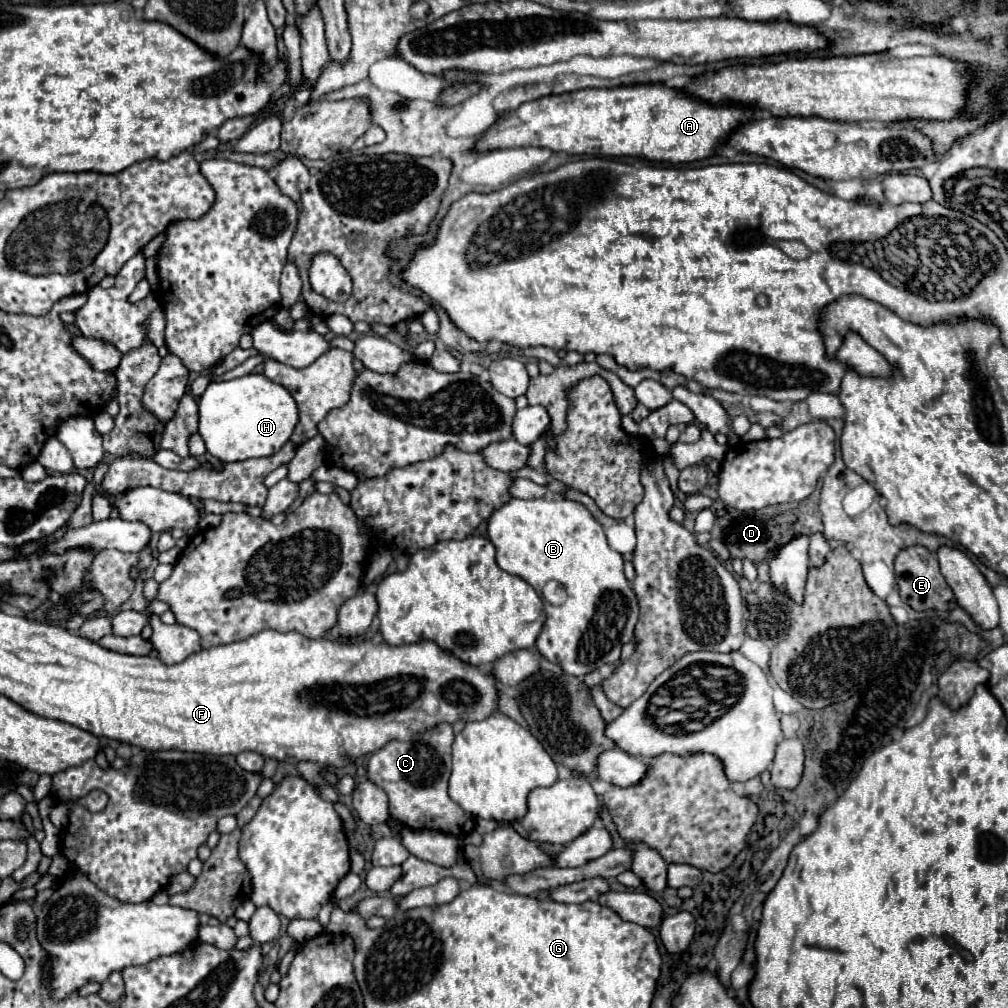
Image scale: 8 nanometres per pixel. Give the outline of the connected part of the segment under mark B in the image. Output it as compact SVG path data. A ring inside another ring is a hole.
M511 499L497 509L487 523L487 535L497 547L497 563L503 571L527 581L537 593L541 593L541 597L543 588L549 583L558 582L566 592L561 604L551 604L542 597L546 621L541 635L537 637L539 653L575 677L583 677L605 663L617 661L621 657L621 647L633 639L639 605L631 583L623 575L623 557L607 545L603 527L595 521L595 517L581 503L569 499Z

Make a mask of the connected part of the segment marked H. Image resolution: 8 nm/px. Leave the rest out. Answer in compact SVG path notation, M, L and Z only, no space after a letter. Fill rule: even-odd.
M259 373L209 383L197 405L199 435L203 437L209 455L221 459L223 463L269 457L289 441L299 419L295 399L287 393L287 389Z

